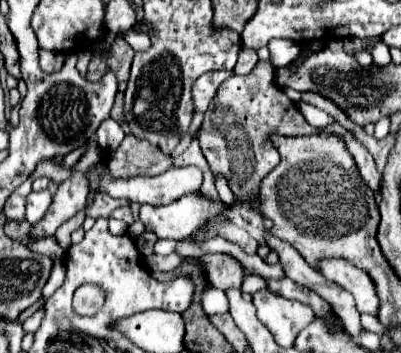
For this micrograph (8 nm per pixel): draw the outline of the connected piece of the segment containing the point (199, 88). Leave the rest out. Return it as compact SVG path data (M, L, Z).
M212 71L196 79L192 87L192 101L194 101L194 113L204 113L214 99L218 87L222 81L232 77L232 71Z

